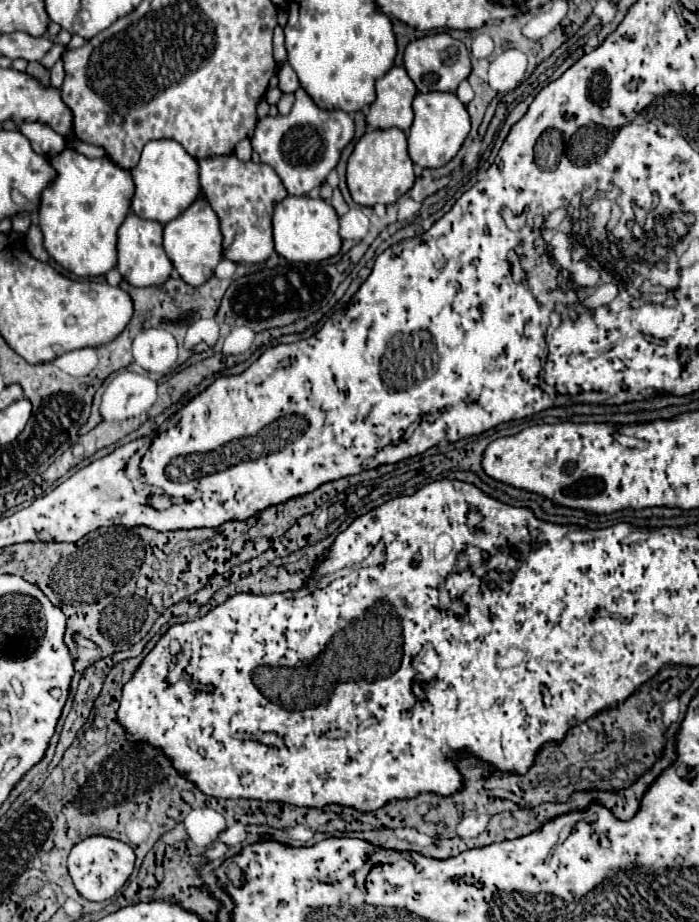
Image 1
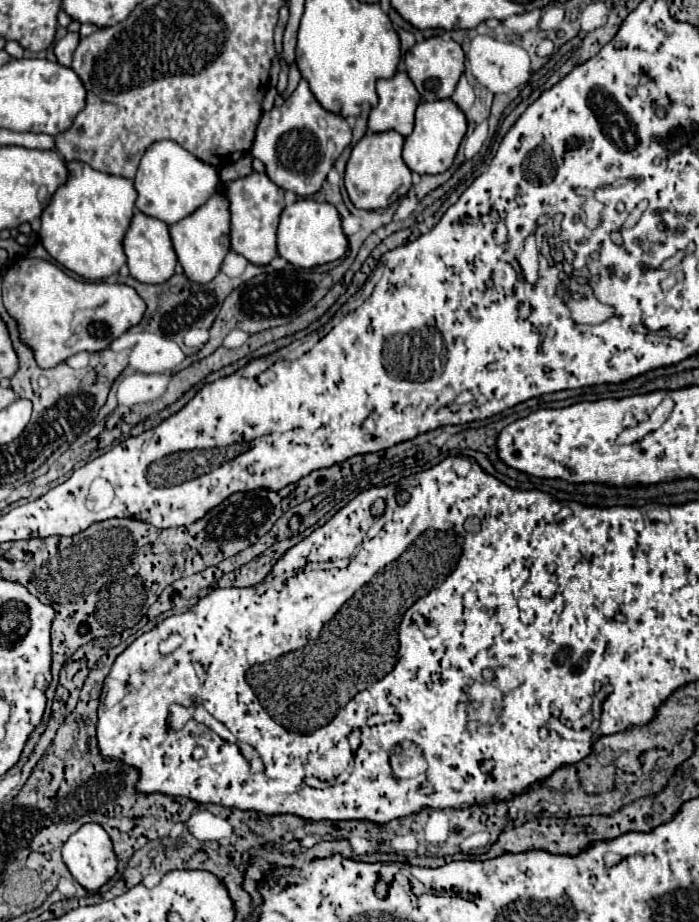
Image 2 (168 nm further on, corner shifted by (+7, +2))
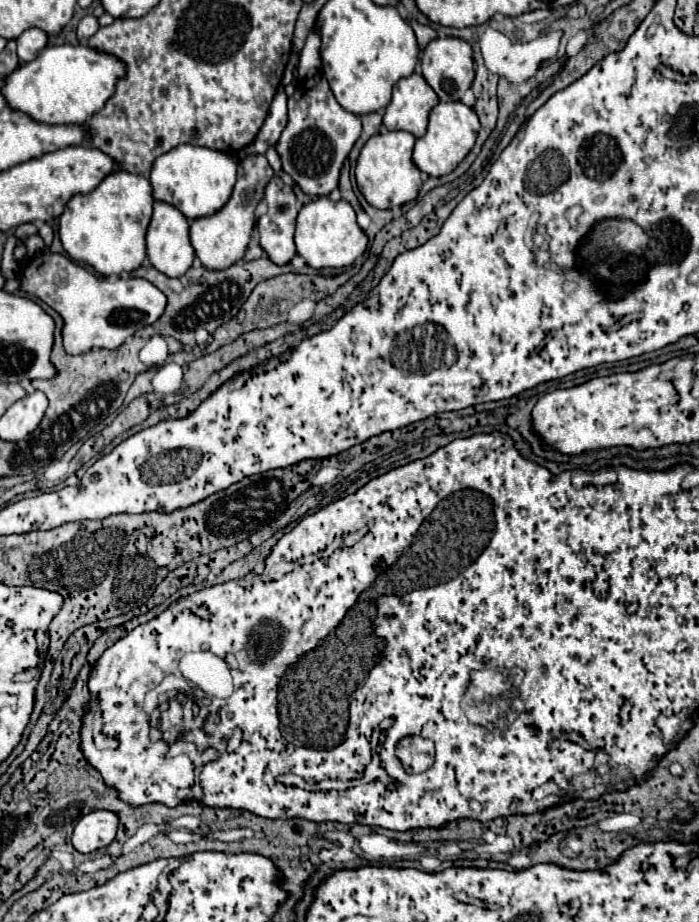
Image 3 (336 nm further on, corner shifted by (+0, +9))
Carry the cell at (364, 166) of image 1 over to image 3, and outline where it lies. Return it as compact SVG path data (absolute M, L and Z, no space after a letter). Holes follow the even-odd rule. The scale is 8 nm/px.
M381 132L367 140L357 160L355 180L361 194L371 206L387 210L391 206L403 206L417 198L423 182L419 168L411 160L413 146L415 146L415 136L409 132Z

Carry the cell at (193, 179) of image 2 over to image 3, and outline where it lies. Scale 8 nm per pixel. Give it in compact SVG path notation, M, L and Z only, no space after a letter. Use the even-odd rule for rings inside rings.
M181 144L155 160L149 176L153 198L179 208L189 220L211 216L225 206L225 200L229 200L235 186L237 166L239 158L229 156L227 152L213 152L211 148L193 148L189 144Z

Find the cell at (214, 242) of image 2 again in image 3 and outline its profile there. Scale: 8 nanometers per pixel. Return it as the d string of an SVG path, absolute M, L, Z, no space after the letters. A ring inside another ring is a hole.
M257 154L257 156L247 156L239 162L239 172L237 172L237 184L235 190L229 198L229 202L213 216L205 216L205 218L197 218L191 220L191 244L195 248L197 258L203 262L205 268L209 270L225 270L229 266L233 266L237 260L241 260L245 256L247 244L251 240L257 216L257 204L263 200L265 196L265 184L269 184L269 180L273 178L273 168L269 166L267 158Z

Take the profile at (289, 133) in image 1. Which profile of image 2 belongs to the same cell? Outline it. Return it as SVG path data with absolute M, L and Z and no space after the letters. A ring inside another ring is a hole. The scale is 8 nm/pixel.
M302 79L300 85L296 87L296 91L288 97L288 103L284 103L282 107L274 107L270 111L266 111L256 127L256 135L254 135L254 143L250 149L250 155L260 159L266 167L266 175L284 191L294 191L300 197L308 197L314 195L324 179L326 173L332 169L334 161L338 159L338 155L344 151L344 147L350 143L352 139L352 129L348 125L348 121L342 115L330 113L326 109L322 109L322 105L316 101L316 97L312 95L308 83ZM328 143L334 143L334 147L328 147Z

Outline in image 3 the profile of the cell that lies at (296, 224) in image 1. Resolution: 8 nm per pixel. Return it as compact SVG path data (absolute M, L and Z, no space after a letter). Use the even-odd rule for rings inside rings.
M325 196L317 198L317 200L305 204L297 216L297 230L295 230L297 254L303 256L305 262L315 270L351 266L359 256L365 254L367 242L369 242L369 238L359 228L355 210L345 200L333 202Z

